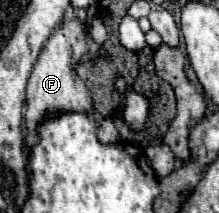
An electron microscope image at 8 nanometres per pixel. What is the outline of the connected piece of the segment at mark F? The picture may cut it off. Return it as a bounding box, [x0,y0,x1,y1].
[25,18,93,146]

